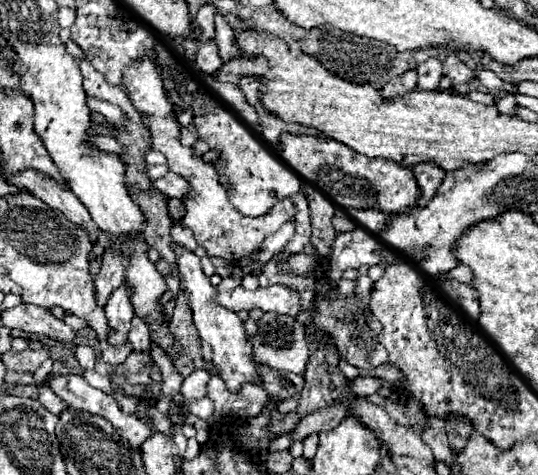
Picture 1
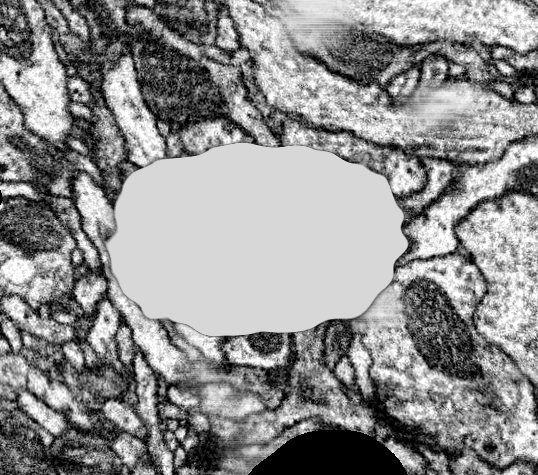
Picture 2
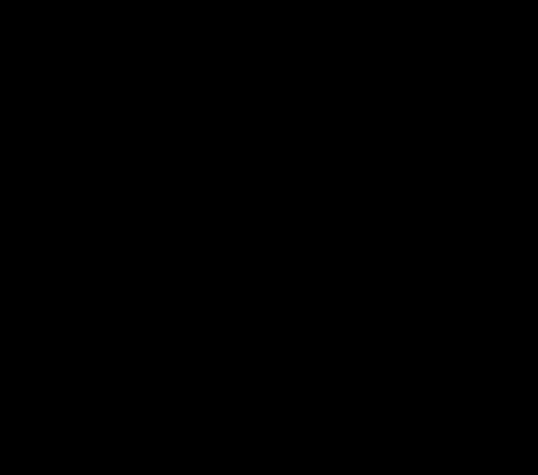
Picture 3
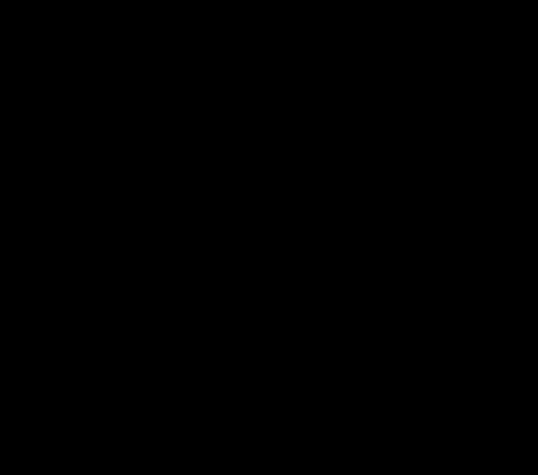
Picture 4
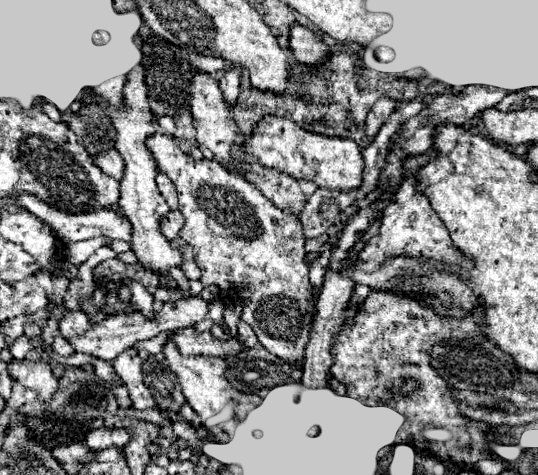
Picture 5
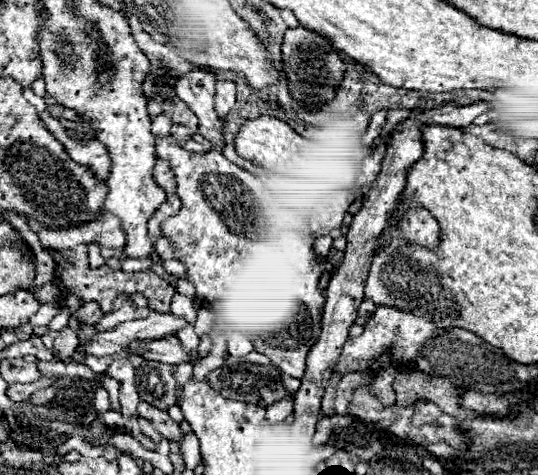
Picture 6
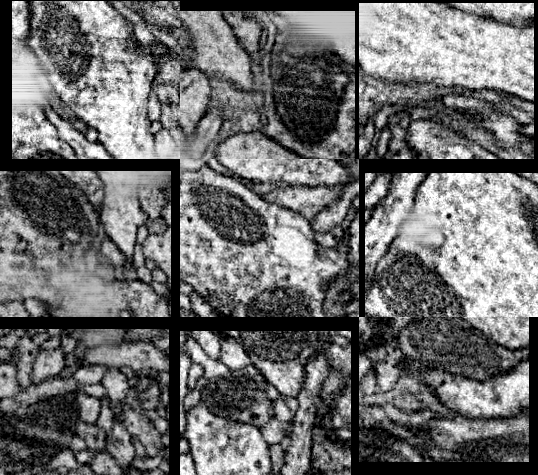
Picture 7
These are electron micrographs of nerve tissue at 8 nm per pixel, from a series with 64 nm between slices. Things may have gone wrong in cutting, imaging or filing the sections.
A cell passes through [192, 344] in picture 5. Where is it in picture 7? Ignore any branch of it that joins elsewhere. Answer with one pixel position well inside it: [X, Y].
[138, 357]

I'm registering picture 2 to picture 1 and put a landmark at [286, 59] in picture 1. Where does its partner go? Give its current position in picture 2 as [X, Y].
[288, 44]

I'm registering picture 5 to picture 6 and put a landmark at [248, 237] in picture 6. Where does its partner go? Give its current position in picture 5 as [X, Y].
[245, 238]

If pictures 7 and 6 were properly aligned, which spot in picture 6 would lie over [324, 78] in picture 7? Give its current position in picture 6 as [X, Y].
[330, 71]

